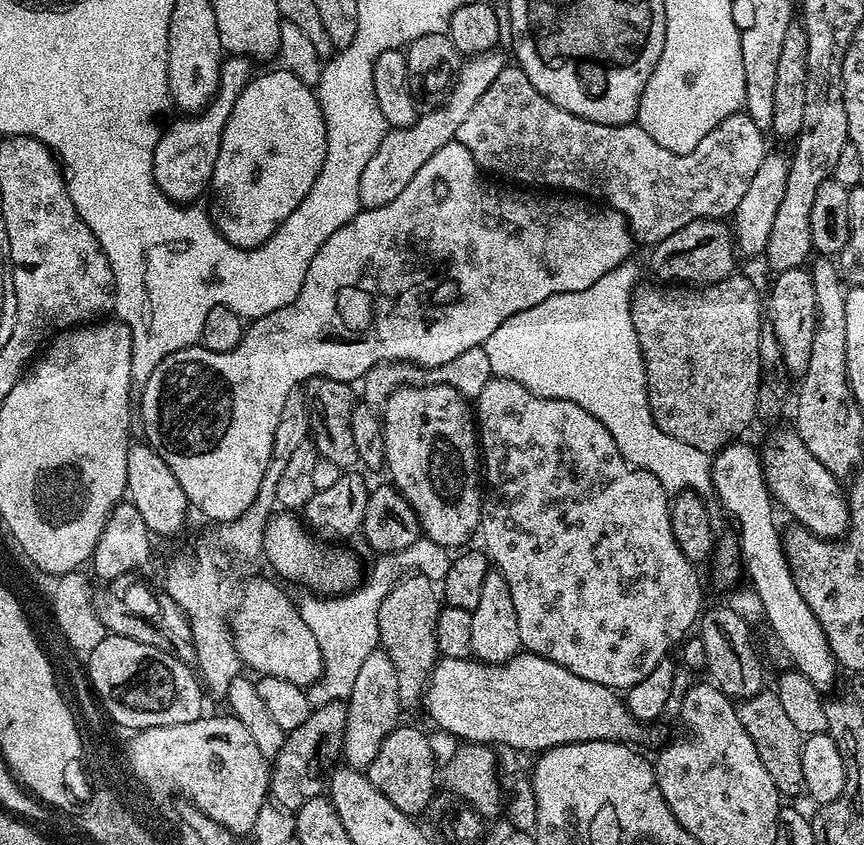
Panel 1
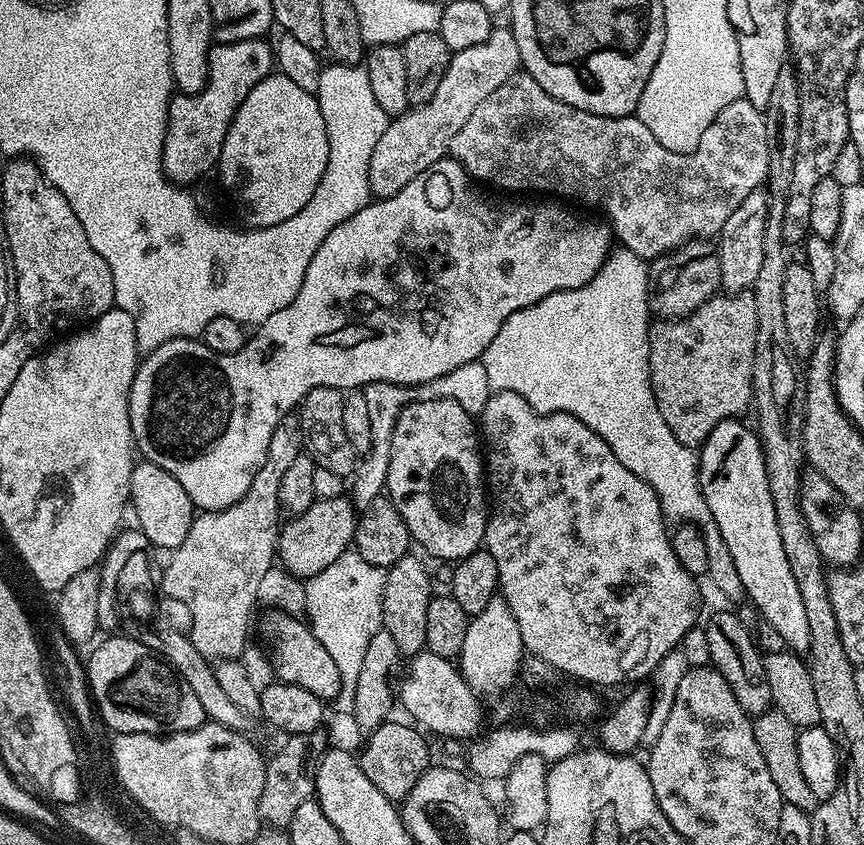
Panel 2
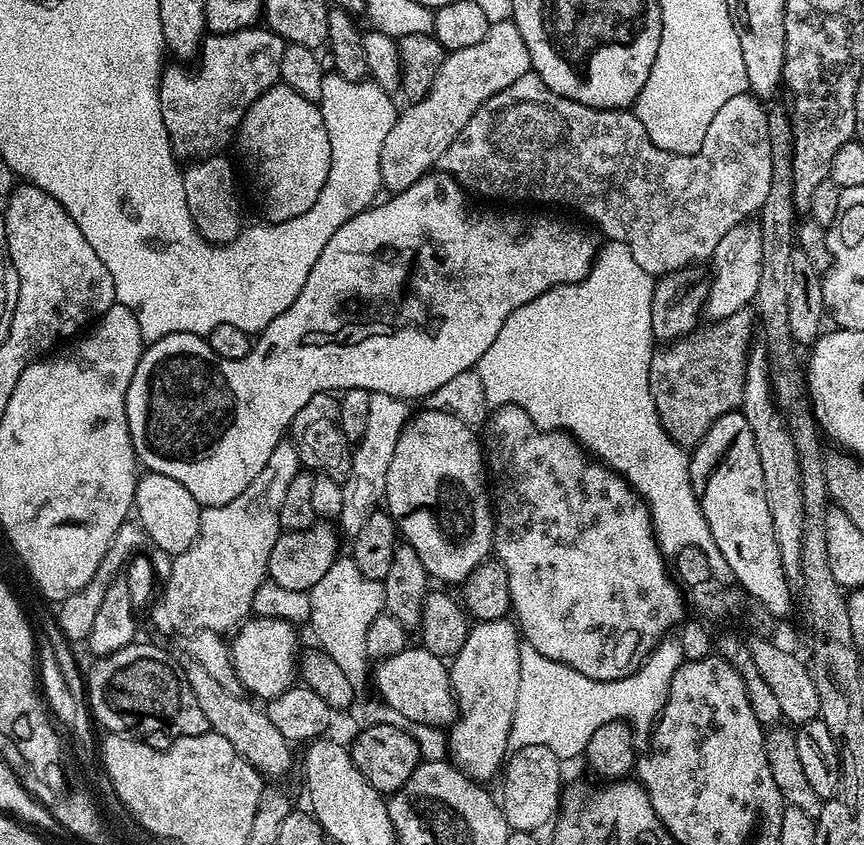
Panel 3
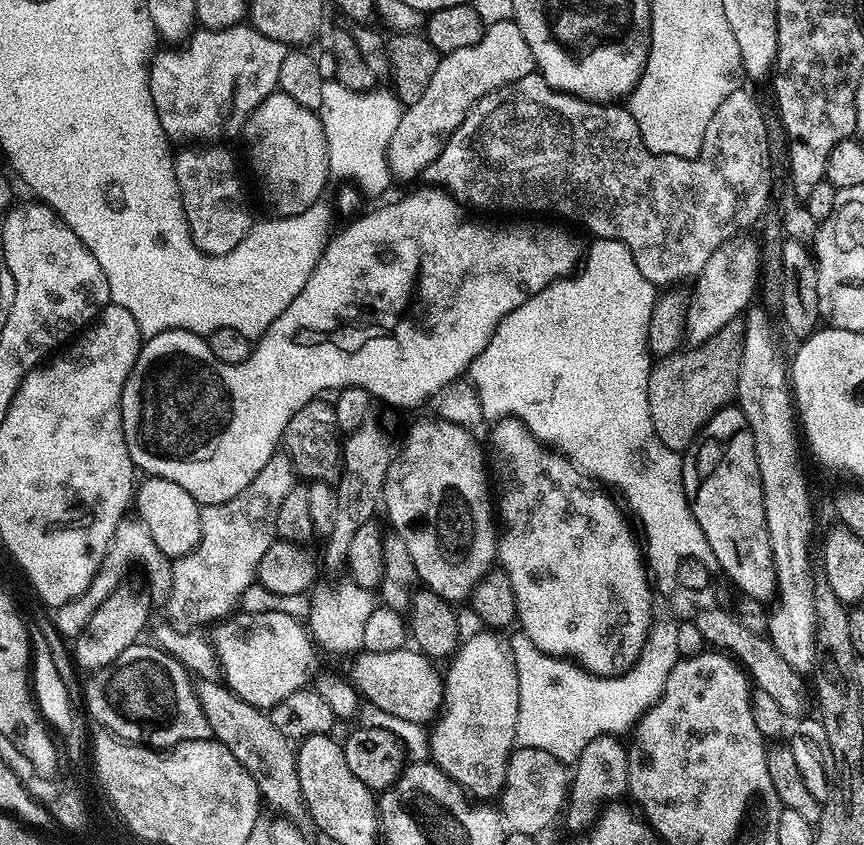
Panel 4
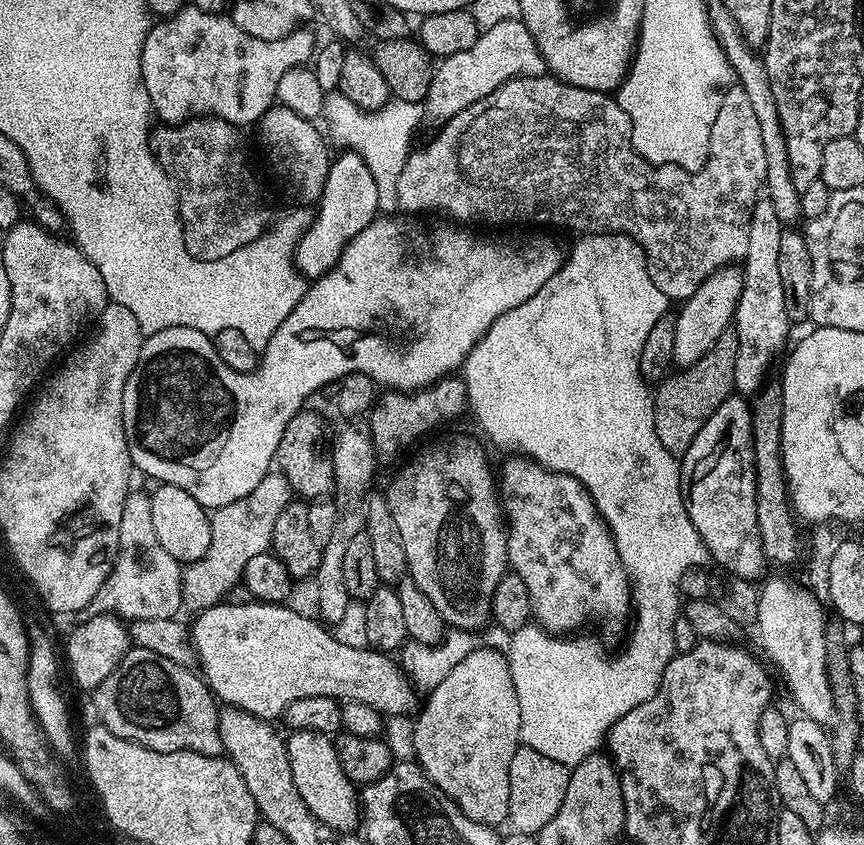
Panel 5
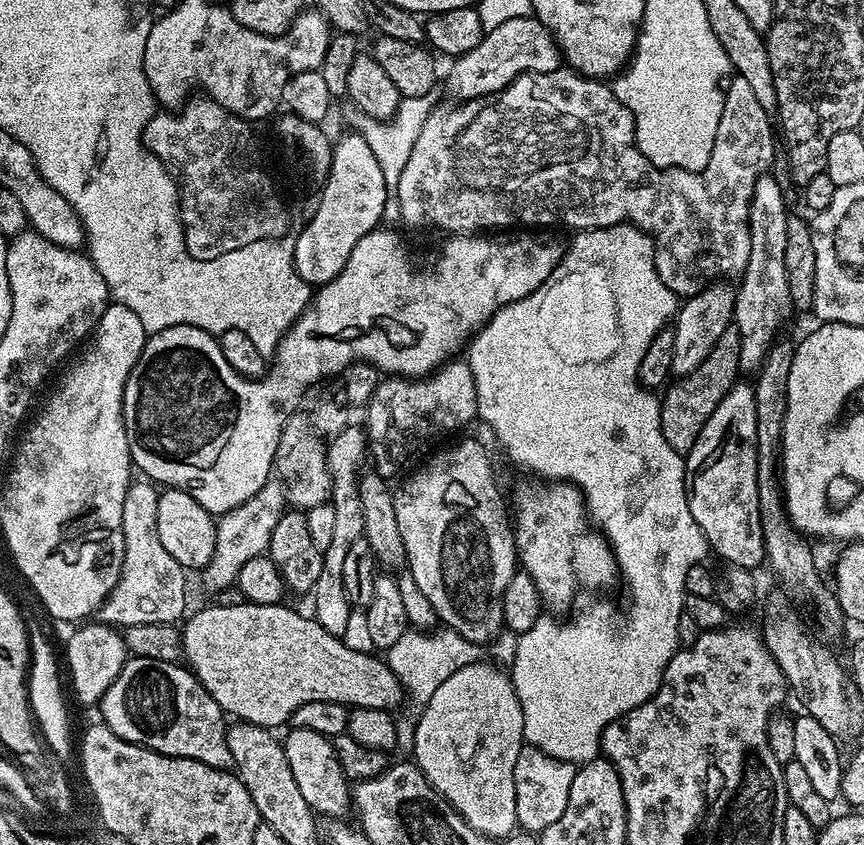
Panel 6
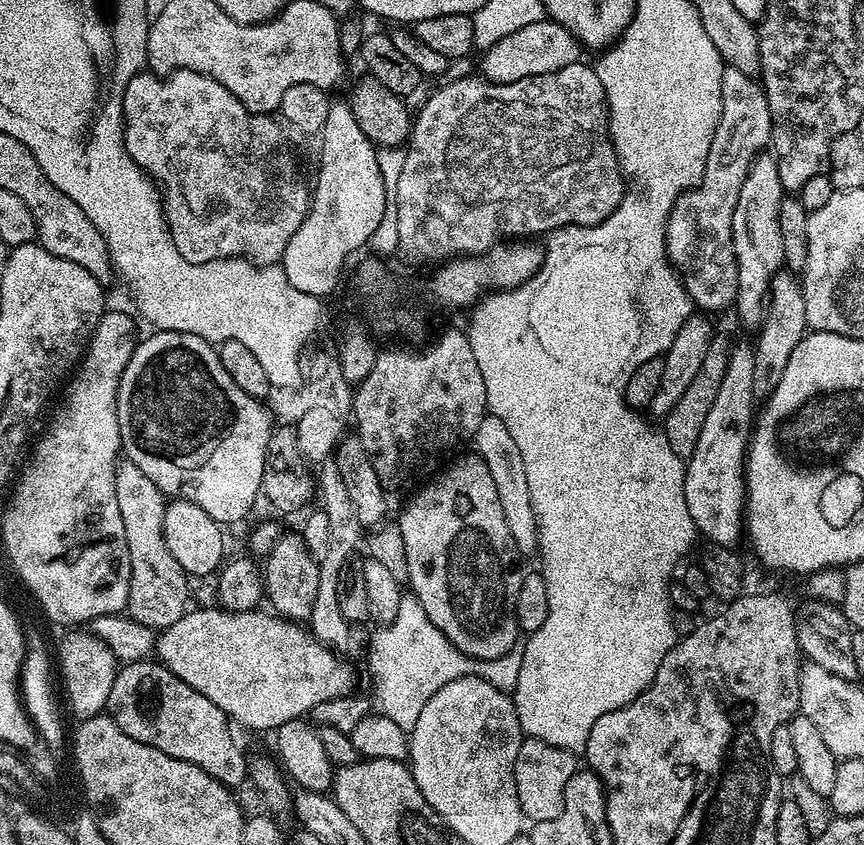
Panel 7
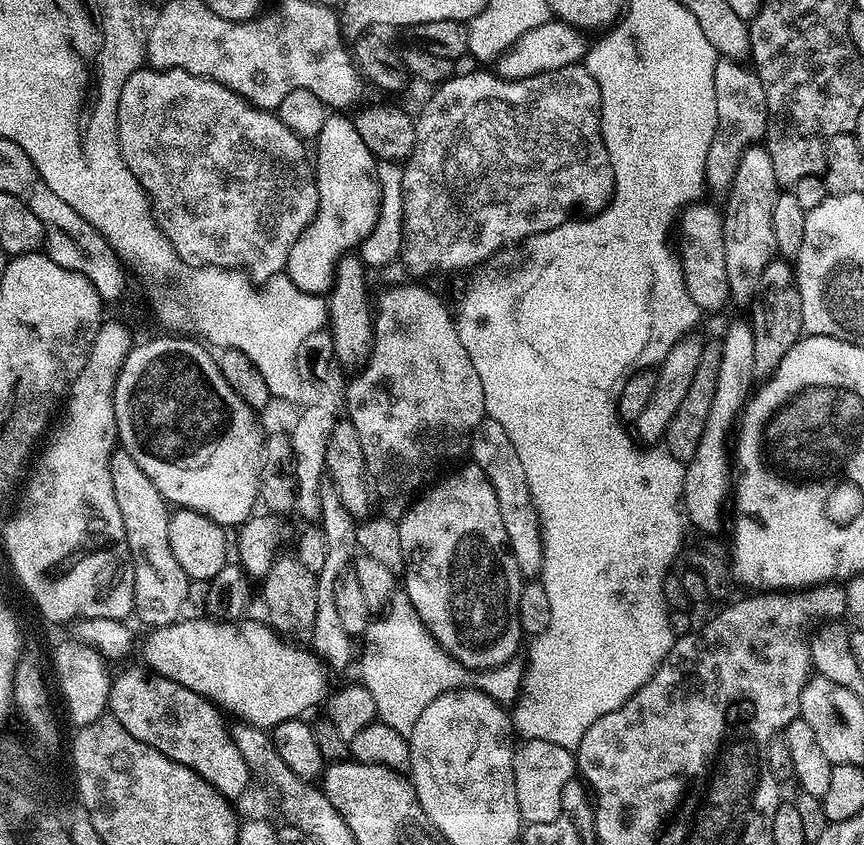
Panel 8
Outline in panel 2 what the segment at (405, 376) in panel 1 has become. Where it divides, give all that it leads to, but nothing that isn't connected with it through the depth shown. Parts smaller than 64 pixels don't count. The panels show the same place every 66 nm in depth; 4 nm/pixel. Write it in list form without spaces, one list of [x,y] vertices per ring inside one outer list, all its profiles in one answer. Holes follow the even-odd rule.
[[[481,359],[463,363],[462,366],[458,366],[458,369],[442,375],[441,378],[431,379],[430,382],[408,385],[370,382],[364,385],[362,391],[366,398],[366,410],[370,413],[372,449],[363,458],[357,459],[356,470],[350,477],[350,499],[360,510],[370,506],[370,502],[374,502],[374,498],[378,498],[385,491],[394,426],[400,409],[405,404],[411,404],[414,401],[452,400],[458,402],[468,413],[478,416],[483,412],[492,393],[485,364]]]

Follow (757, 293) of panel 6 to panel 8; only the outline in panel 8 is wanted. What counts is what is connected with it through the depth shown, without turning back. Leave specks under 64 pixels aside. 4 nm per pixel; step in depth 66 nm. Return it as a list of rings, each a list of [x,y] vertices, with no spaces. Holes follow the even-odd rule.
[[[751,146],[740,155],[728,188],[728,201],[722,207],[724,217],[724,245],[726,246],[726,282],[733,301],[747,305],[760,290],[762,270],[776,255],[774,242],[774,221],[770,219],[770,210],[774,210],[774,202],[778,195],[778,185],[774,178],[774,165],[770,162],[768,149],[763,146]]]

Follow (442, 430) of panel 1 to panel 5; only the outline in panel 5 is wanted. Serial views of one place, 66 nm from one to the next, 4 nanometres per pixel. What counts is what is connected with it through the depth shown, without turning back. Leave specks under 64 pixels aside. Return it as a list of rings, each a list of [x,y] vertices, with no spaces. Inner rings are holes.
[[[452,436],[449,440],[440,440],[437,444],[432,444],[429,448],[424,448],[396,477],[392,480],[392,485],[388,488],[386,499],[390,506],[390,514],[394,514],[394,522],[398,526],[398,534],[401,535],[400,548],[404,552],[404,560],[408,563],[407,575],[412,576],[417,587],[419,587],[426,598],[434,604],[439,614],[444,616],[444,622],[453,628],[480,629],[487,625],[490,620],[492,610],[492,595],[494,586],[509,571],[508,563],[508,534],[506,531],[506,520],[502,515],[502,505],[498,495],[498,484],[494,479],[494,468],[488,465],[488,456],[484,453],[484,448],[472,436]]]

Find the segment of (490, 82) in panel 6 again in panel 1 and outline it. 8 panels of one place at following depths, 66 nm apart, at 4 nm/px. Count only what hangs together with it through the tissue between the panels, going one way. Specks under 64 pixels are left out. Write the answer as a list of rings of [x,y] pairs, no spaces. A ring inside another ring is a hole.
[[[500,50],[485,52],[483,56],[465,59],[460,65],[458,79],[453,83],[446,99],[436,106],[441,106],[441,108],[436,108],[433,112],[426,113],[425,116],[424,113],[417,115],[416,121],[410,126],[389,130],[382,138],[378,150],[374,150],[370,162],[366,162],[366,170],[362,170],[362,179],[358,181],[358,198],[361,209],[381,208],[386,206],[386,202],[394,202],[394,198],[398,198],[398,194],[406,190],[410,178],[414,178],[414,174],[418,174],[422,166],[426,166],[426,161],[435,152],[442,150],[442,146],[455,140],[458,126],[466,122],[466,117],[470,114],[470,110],[474,110],[478,98],[482,98],[482,94],[490,90],[490,82],[494,82],[494,78],[502,74],[505,66],[506,60]]]

